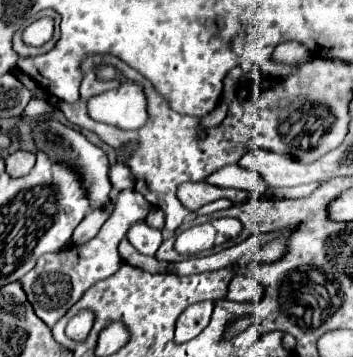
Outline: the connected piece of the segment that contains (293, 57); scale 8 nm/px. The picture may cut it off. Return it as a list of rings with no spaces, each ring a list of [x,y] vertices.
[[[283,42],[275,46],[275,52],[273,52],[273,60],[285,62],[285,64],[295,64],[307,56],[309,56],[309,50],[299,42]]]

